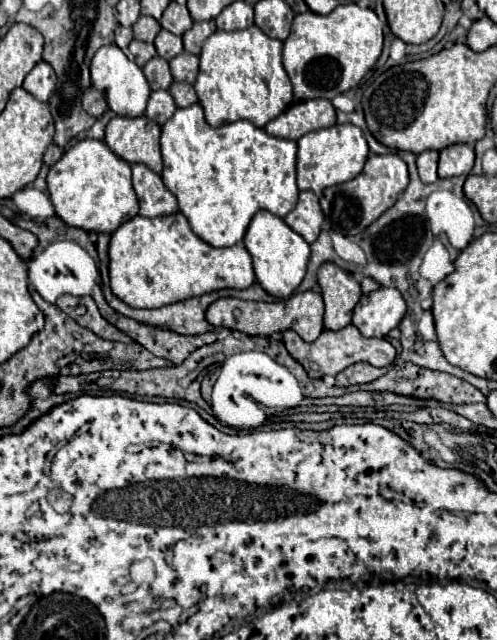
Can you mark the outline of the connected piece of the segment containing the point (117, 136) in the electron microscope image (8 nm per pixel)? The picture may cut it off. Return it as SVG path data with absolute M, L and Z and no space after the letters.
M116 116L108 122L106 126L106 146L118 154L122 160L130 162L130 164L146 164L150 170L154 170L156 174L162 172L162 156L160 156L160 126L156 122L152 122L146 116L138 116L138 118L126 118L126 116Z

